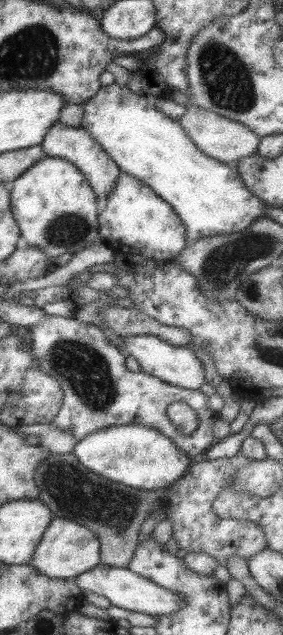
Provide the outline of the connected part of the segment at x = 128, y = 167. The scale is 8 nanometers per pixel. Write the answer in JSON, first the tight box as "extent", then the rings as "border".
{"extent":[80,83,267,242],"border":[[[113,83],[101,87],[95,96],[82,103],[82,109],[80,126],[91,135],[122,172],[145,183],[173,208],[185,225],[189,242],[240,231],[252,225],[255,219],[266,217],[264,209],[267,205],[244,185],[237,169],[205,156],[185,134],[178,120],[173,120],[159,111],[147,102],[145,96],[135,94],[128,86]]]}

